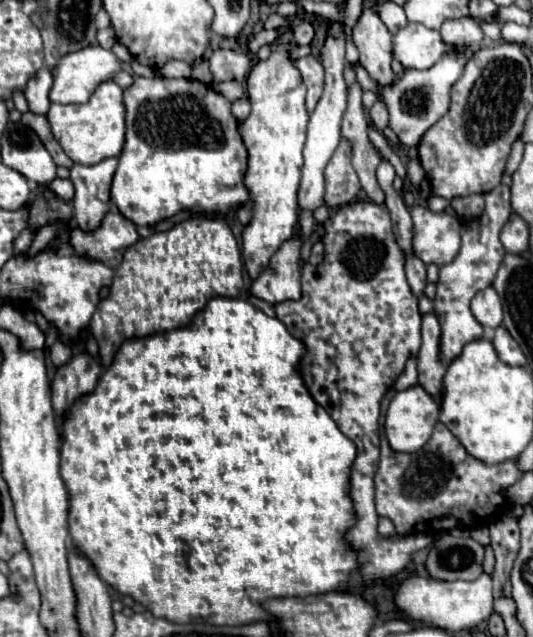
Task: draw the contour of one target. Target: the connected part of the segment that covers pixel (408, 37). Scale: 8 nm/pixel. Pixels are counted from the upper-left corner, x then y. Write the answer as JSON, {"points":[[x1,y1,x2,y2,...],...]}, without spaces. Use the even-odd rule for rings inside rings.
{"points":[[409,22,401,32,393,34,393,58,399,60,403,68,431,68,445,50,447,46,441,42,439,32,423,24]]}

